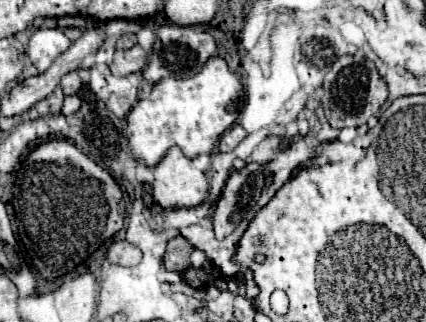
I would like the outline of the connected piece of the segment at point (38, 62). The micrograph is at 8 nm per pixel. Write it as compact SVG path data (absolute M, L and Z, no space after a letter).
M38 28L28 42L28 58L42 74L62 52L70 48L70 44L72 42L60 28Z

